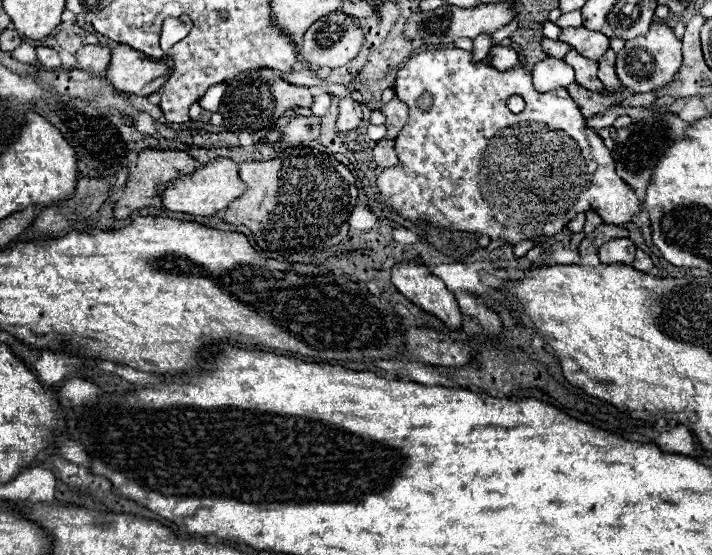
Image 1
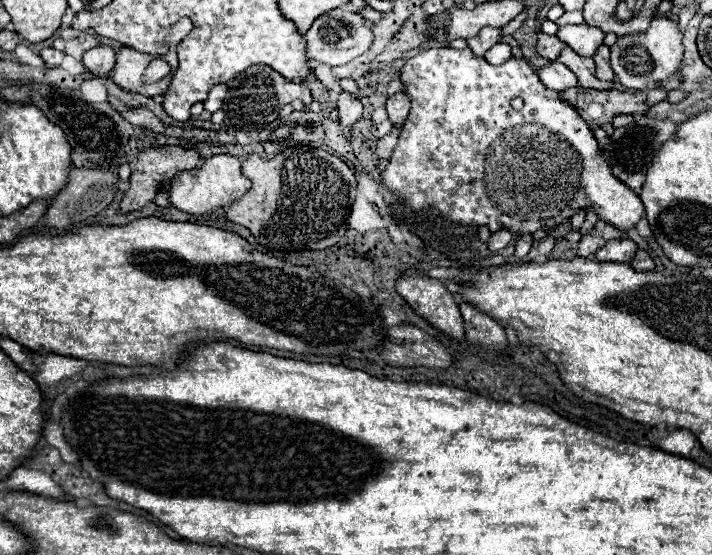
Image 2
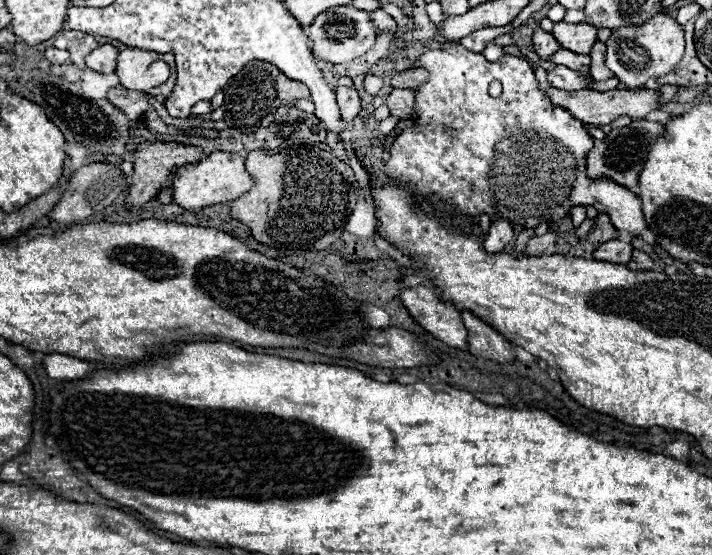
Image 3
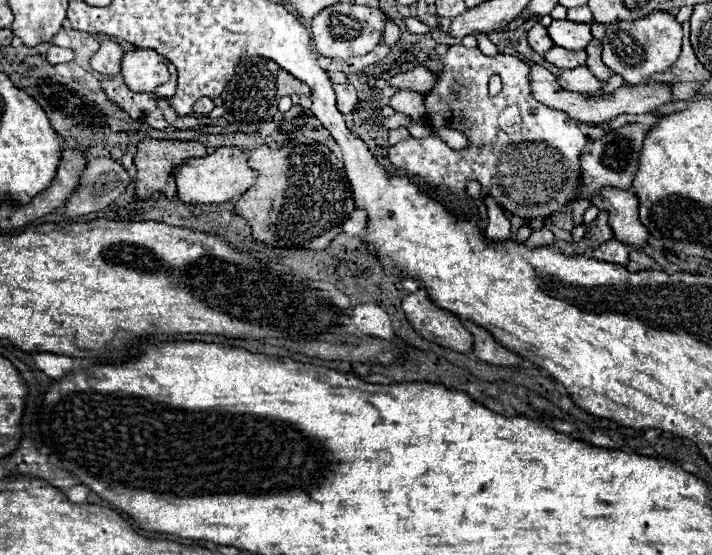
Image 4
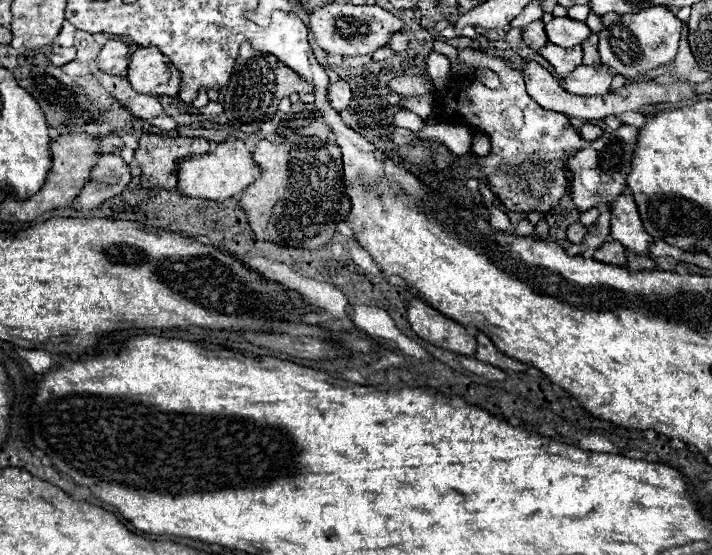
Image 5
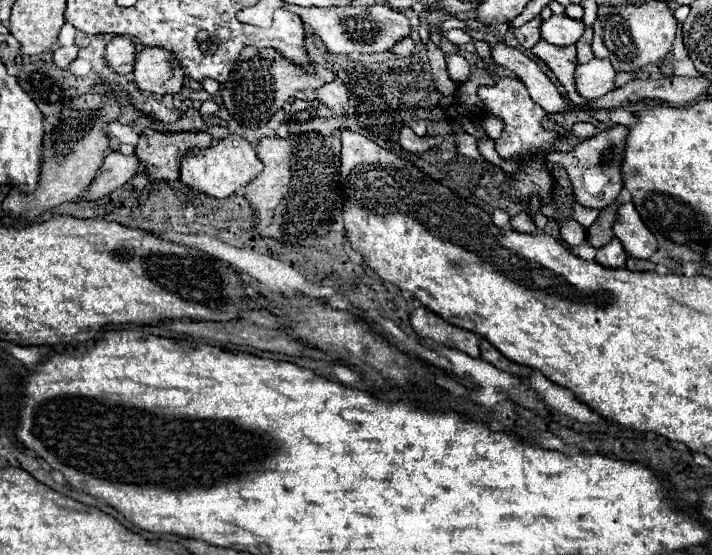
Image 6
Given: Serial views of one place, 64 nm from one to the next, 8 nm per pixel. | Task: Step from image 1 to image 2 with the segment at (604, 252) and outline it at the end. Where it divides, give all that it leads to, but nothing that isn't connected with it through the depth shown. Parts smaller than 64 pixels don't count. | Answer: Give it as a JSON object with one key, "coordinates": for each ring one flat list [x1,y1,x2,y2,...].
{"coordinates":[[608,240,594,256,600,262,624,262,630,264,636,254,636,244,632,240]]}

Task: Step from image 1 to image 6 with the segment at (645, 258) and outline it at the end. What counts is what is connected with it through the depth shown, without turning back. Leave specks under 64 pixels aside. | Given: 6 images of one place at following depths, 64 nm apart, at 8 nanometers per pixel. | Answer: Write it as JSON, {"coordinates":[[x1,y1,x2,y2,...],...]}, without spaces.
{"coordinates":[[628,256,626,268,630,272,650,272,650,270,656,270,656,264,654,262,648,262,648,260,636,260,636,258]]}

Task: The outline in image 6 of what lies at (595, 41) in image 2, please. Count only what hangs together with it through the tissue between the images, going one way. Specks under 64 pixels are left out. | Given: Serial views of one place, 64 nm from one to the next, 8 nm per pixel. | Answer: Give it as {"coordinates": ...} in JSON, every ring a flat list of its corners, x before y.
{"coordinates":[[552,14,548,20,540,24,542,40,554,46,572,46,582,34,584,34,584,24,564,14]]}

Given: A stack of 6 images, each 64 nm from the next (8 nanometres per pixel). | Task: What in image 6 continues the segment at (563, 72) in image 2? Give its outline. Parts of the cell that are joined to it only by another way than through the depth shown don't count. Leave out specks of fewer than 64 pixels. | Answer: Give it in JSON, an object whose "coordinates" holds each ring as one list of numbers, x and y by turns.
{"coordinates":[[594,58,586,64,578,64,574,72,576,88,580,96,588,100,596,100,612,92,616,88,614,76,616,76,614,66,608,60,600,60,600,58]]}

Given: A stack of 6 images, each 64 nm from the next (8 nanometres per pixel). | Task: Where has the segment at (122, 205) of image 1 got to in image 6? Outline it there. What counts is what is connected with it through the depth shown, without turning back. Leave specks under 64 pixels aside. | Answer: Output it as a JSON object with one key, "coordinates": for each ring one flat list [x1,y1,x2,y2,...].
{"coordinates":[[146,128,136,144,136,156,146,164,154,180,176,180,180,176,180,158,190,148,212,146,208,132,156,132]]}

